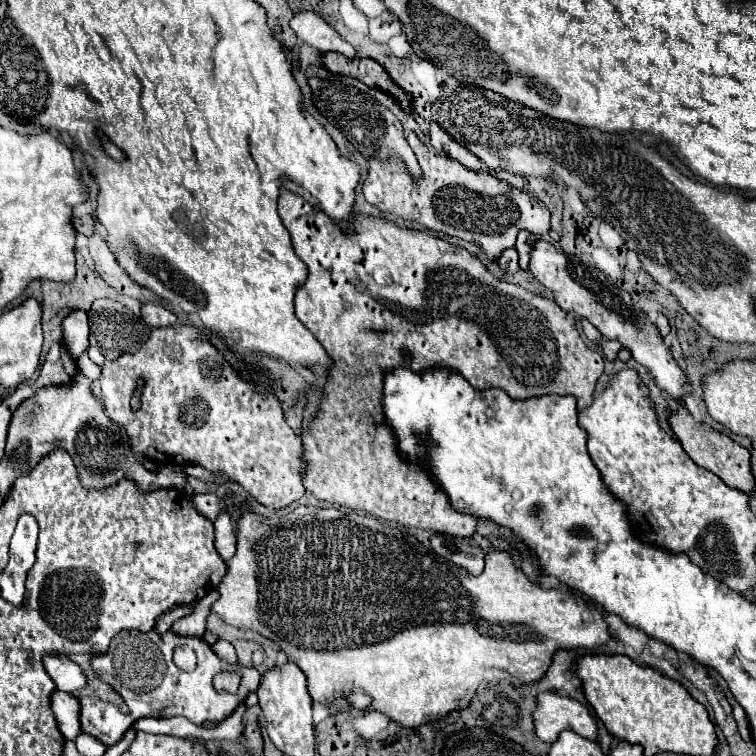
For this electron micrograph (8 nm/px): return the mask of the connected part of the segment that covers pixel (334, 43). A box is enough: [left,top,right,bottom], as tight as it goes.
[290,12,354,58]

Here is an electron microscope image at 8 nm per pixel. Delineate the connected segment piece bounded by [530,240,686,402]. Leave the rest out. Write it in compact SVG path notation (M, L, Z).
M538 240L534 244L530 252L530 272L534 274L538 282L542 282L554 294L554 300L562 310L574 312L576 316L586 318L600 330L600 334L606 340L616 340L624 348L628 348L632 352L632 358L652 372L652 376L656 378L656 384L662 390L666 390L672 400L684 402L684 396L686 396L684 372L676 364L670 350L664 346L662 336L658 334L656 326L648 320L648 316L642 312L638 314L634 310L632 298L628 292L612 286L604 278L604 274L598 272L594 266L586 266L578 258L576 260L568 258L566 254L558 252L552 242L546 242L546 240Z

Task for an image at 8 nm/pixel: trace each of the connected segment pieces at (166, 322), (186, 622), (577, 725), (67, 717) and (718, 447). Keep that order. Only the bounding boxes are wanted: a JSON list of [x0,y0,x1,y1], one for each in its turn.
[[142,304,176,328],[172,592,218,638],[532,692,596,742],[52,692,80,740],[668,404,754,494]]

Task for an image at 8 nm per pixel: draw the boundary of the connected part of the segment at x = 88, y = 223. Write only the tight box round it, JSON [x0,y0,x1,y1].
[72,216,94,236]

